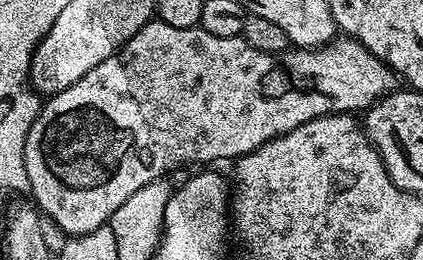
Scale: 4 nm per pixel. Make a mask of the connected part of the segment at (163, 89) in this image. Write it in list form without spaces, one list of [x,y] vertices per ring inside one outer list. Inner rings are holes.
[[[152,19],[148,21],[145,27],[141,27],[141,31],[137,31],[137,35],[130,37],[130,39],[125,42],[125,44],[120,47],[120,49],[118,49],[112,57],[105,59],[101,63],[97,63],[97,67],[93,67],[93,71],[89,71],[85,75],[81,75],[81,79],[77,79],[77,83],[73,83],[73,87],[65,87],[65,91],[50,94],[50,96],[42,102],[37,119],[33,123],[33,127],[29,127],[29,135],[25,139],[25,171],[27,172],[29,193],[32,193],[30,196],[33,198],[34,204],[37,206],[40,214],[42,214],[48,222],[51,220],[61,232],[65,233],[64,235],[78,235],[91,232],[95,228],[108,224],[110,216],[113,215],[117,207],[119,207],[121,203],[124,203],[125,199],[129,199],[129,197],[133,195],[138,188],[145,187],[146,184],[166,178],[168,175],[171,175],[167,173],[173,172],[174,169],[181,168],[182,165],[199,165],[195,167],[203,167],[206,166],[203,165],[206,161],[229,160],[228,162],[230,162],[232,159],[244,157],[246,153],[251,153],[257,147],[261,147],[265,144],[265,142],[271,141],[274,137],[280,137],[283,133],[293,131],[298,125],[301,123],[307,123],[313,120],[314,117],[324,117],[326,113],[350,113],[355,115],[358,114],[358,109],[360,109],[360,111],[366,111],[370,109],[375,102],[381,100],[385,94],[395,92],[396,88],[397,78],[394,71],[392,71],[390,67],[388,67],[388,65],[381,59],[377,59],[377,55],[373,55],[369,52],[369,50],[367,50],[361,42],[356,41],[355,38],[346,35],[336,36],[335,40],[331,41],[328,45],[322,45],[320,49],[296,49],[294,47],[288,47],[281,53],[266,53],[265,51],[257,51],[257,47],[250,45],[241,35],[238,37],[209,35],[209,31],[205,31],[204,29],[200,29],[198,27],[193,29],[186,29],[185,27],[169,27],[169,23],[165,23],[164,21],[160,21],[158,19]]]

